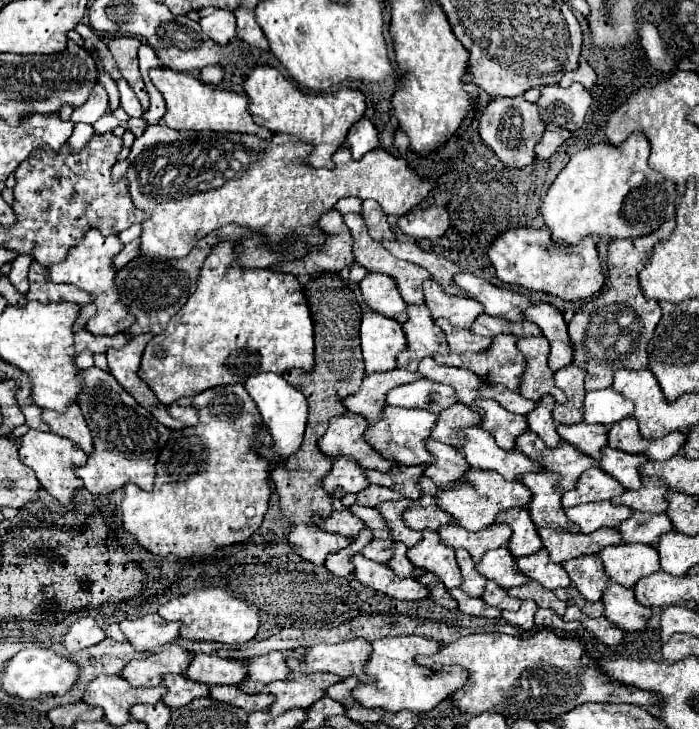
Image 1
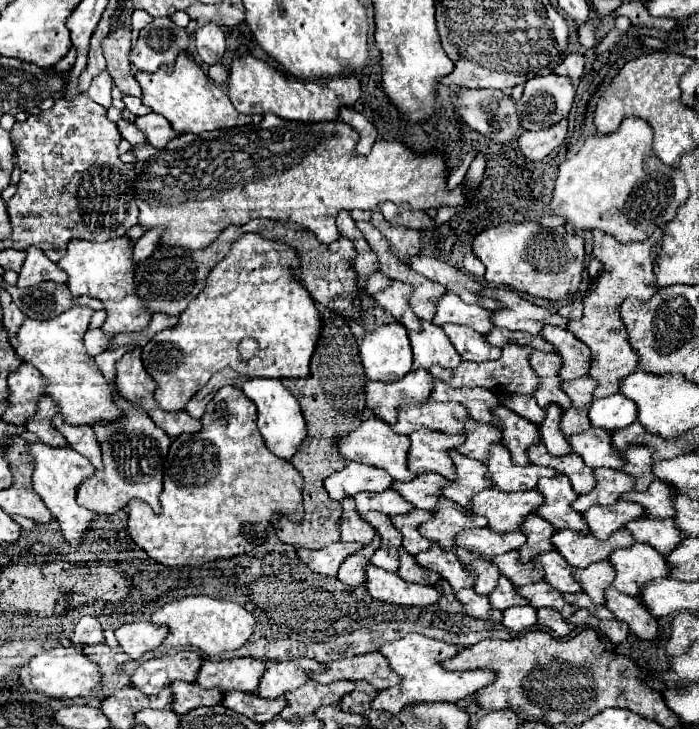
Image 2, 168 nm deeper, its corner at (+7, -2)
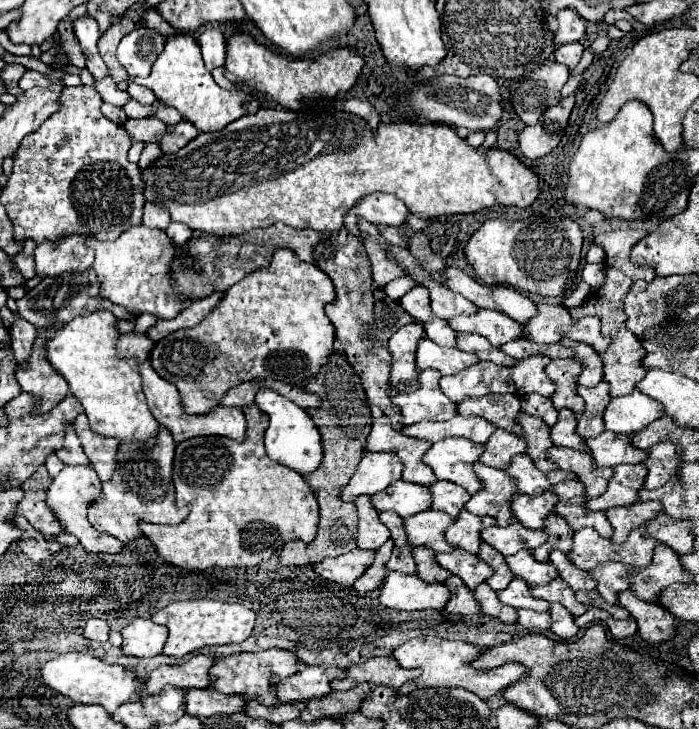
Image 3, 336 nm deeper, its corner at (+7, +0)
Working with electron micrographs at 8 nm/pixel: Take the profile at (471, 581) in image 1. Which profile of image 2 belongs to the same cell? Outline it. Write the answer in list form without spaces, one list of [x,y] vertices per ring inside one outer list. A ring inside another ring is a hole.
[[[457,548],[455,550],[457,558],[461,560],[461,564],[475,576],[475,586],[473,590],[477,594],[489,594],[495,586],[497,586],[497,578],[501,576],[499,570],[487,560],[487,558],[477,558],[475,560],[475,554],[465,550],[465,548]]]

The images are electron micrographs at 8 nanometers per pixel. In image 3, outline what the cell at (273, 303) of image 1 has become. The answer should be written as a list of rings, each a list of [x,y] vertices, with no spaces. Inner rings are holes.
[[[277,250],[267,268],[261,268],[225,292],[219,306],[197,326],[189,330],[179,330],[159,340],[151,350],[151,366],[155,372],[177,386],[185,412],[189,414],[209,414],[213,412],[221,398],[233,386],[249,382],[255,378],[273,378],[287,384],[303,386],[333,354],[335,328],[325,316],[325,306],[335,300],[335,286],[331,278],[319,268],[301,262],[291,250]]]

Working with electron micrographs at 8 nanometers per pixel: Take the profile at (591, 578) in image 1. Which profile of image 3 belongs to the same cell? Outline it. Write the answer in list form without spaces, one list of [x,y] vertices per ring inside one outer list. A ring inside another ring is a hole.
[[[605,562],[591,570],[591,576],[597,580],[597,592],[609,602],[617,604],[619,592],[631,588],[631,574],[637,570],[635,566],[625,566],[621,562]]]

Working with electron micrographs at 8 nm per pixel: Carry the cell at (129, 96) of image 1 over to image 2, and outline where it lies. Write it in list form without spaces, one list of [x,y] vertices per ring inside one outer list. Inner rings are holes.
[[[123,96],[123,102],[125,102],[125,108],[129,112],[133,112],[135,116],[145,116],[149,114],[151,110],[141,102],[141,98],[133,98],[133,96]]]

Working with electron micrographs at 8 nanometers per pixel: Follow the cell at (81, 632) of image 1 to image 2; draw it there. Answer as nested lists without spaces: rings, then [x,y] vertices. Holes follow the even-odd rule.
[[[83,616],[73,630],[71,642],[73,644],[101,644],[101,642],[105,642],[103,630],[101,630],[101,624],[97,622],[97,618]]]

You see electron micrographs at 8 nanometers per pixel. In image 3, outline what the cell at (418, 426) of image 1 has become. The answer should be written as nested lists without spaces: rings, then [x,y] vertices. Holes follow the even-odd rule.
[[[445,438],[431,446],[423,462],[431,466],[439,480],[449,480],[463,486],[469,494],[477,494],[477,490],[481,490],[481,480],[477,480],[473,464],[479,462],[483,450],[485,446],[465,438]]]

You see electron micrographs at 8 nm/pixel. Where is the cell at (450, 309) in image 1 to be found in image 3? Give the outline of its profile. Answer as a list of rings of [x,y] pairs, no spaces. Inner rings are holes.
[[[479,310],[473,316],[457,316],[449,320],[449,324],[457,332],[477,332],[485,336],[495,348],[525,336],[525,330],[521,324],[517,324],[513,318],[495,310]]]

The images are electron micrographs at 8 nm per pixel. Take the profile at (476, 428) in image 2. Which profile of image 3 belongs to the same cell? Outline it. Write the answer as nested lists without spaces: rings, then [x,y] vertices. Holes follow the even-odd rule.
[[[497,428],[495,434],[485,444],[481,462],[493,468],[505,468],[509,466],[509,458],[513,458],[513,454],[523,454],[523,452],[525,452],[525,440],[521,436]]]

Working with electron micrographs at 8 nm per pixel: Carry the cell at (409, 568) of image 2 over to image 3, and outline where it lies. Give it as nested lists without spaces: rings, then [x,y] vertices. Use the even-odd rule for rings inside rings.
[[[413,548],[413,558],[417,562],[417,576],[425,582],[445,582],[449,572],[435,562],[435,552],[429,548]]]

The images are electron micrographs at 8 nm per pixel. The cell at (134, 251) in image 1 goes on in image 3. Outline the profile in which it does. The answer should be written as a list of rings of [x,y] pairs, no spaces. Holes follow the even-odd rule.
[[[171,222],[165,232],[167,232],[167,236],[169,236],[179,248],[183,248],[185,242],[189,242],[189,238],[193,238],[193,230],[189,230],[189,226],[177,224],[177,222]]]

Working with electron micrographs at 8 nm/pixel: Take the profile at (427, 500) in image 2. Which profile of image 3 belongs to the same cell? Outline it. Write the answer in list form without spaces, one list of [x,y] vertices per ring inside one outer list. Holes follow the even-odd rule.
[[[437,480],[435,484],[429,486],[431,494],[433,494],[433,506],[435,510],[443,510],[447,514],[451,514],[453,518],[457,518],[457,514],[461,512],[461,508],[465,508],[465,502],[469,502],[469,494],[453,484],[453,482],[445,482],[445,480]]]

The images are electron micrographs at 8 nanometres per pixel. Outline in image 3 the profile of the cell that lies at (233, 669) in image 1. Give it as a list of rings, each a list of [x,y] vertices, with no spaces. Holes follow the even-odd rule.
[[[267,648],[261,652],[249,652],[249,654],[233,654],[227,658],[219,658],[213,668],[209,670],[213,678],[213,688],[223,694],[241,694],[249,700],[257,700],[265,706],[281,704],[277,698],[277,692],[273,686],[281,682],[281,678],[289,678],[297,674],[297,670],[303,670],[303,662],[289,650],[281,648]]]

